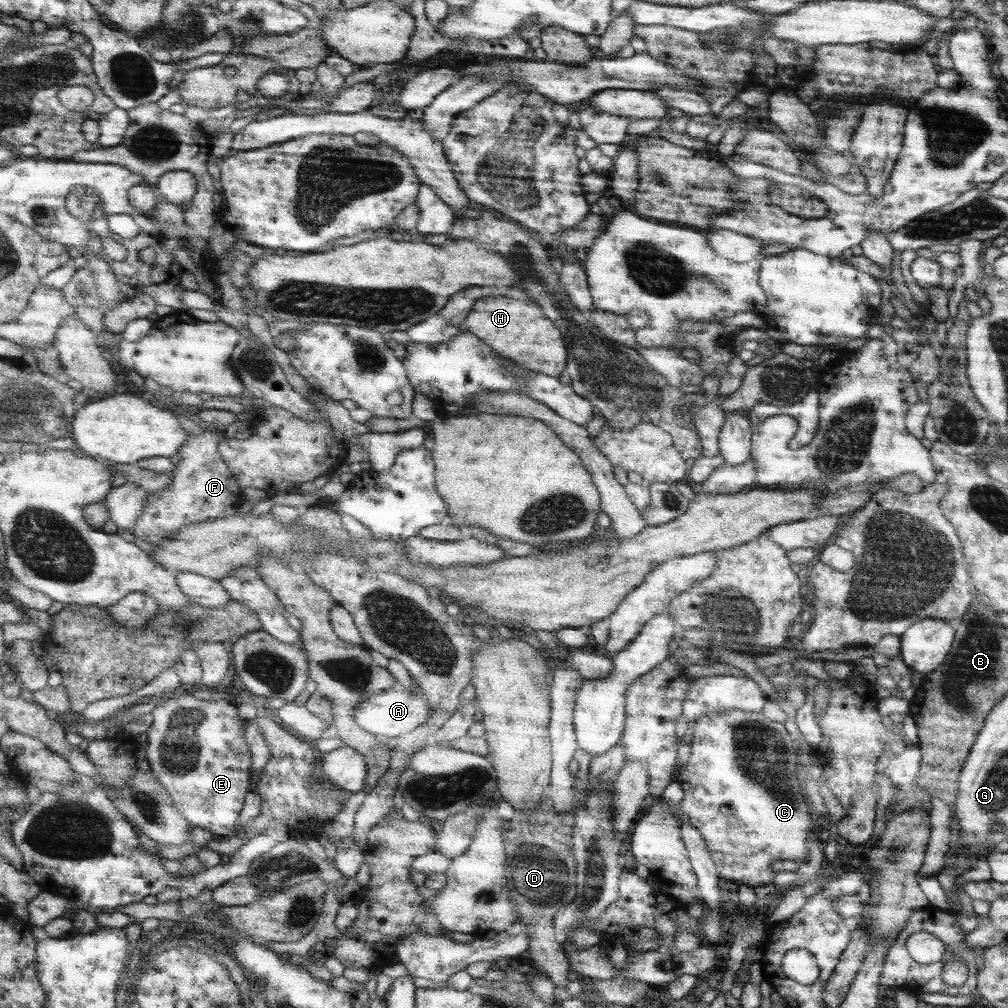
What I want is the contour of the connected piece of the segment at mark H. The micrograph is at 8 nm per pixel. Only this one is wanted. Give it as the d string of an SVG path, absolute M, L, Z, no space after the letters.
M481 298L471 308L471 314L465 322L465 329L473 336L479 336L491 350L509 359L532 373L557 377L563 372L566 363L565 343L551 320L543 318L543 312L531 304L531 300L513 300L513 298Z

